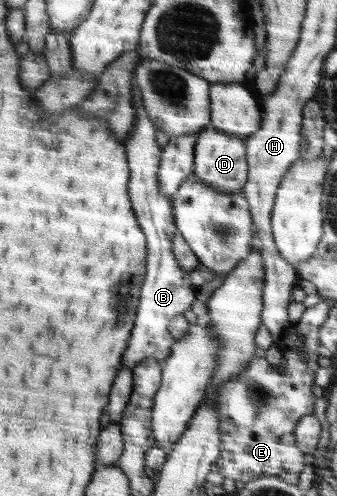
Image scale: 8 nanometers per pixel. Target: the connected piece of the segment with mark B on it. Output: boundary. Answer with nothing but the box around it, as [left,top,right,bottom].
[124,71,195,371]

